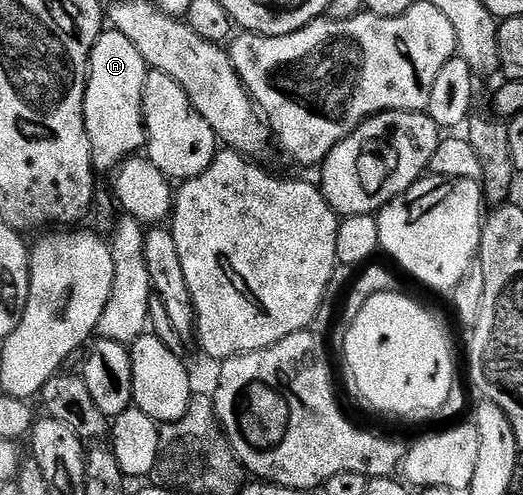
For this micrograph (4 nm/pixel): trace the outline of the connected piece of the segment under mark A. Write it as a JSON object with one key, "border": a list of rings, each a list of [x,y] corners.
{"border":[[[103,29],[90,49],[90,72],[86,75],[84,124],[90,141],[95,171],[117,171],[128,158],[135,157],[146,144],[146,120],[142,117],[142,93],[148,67],[124,32]]]}

